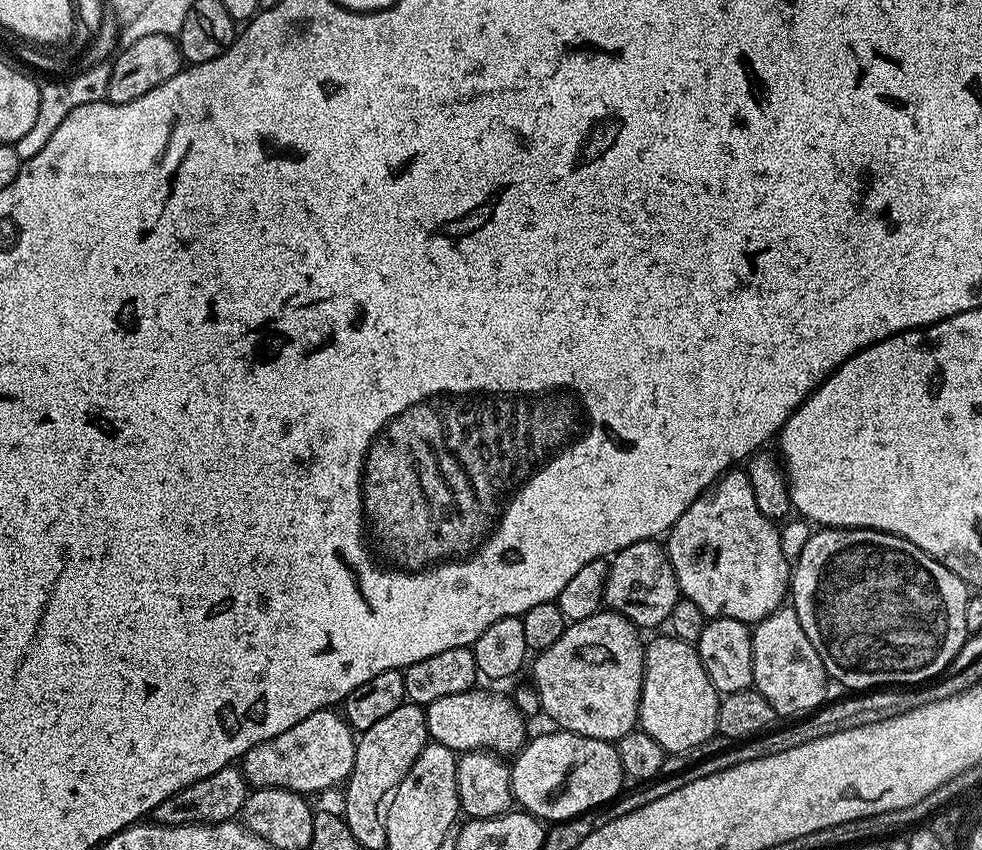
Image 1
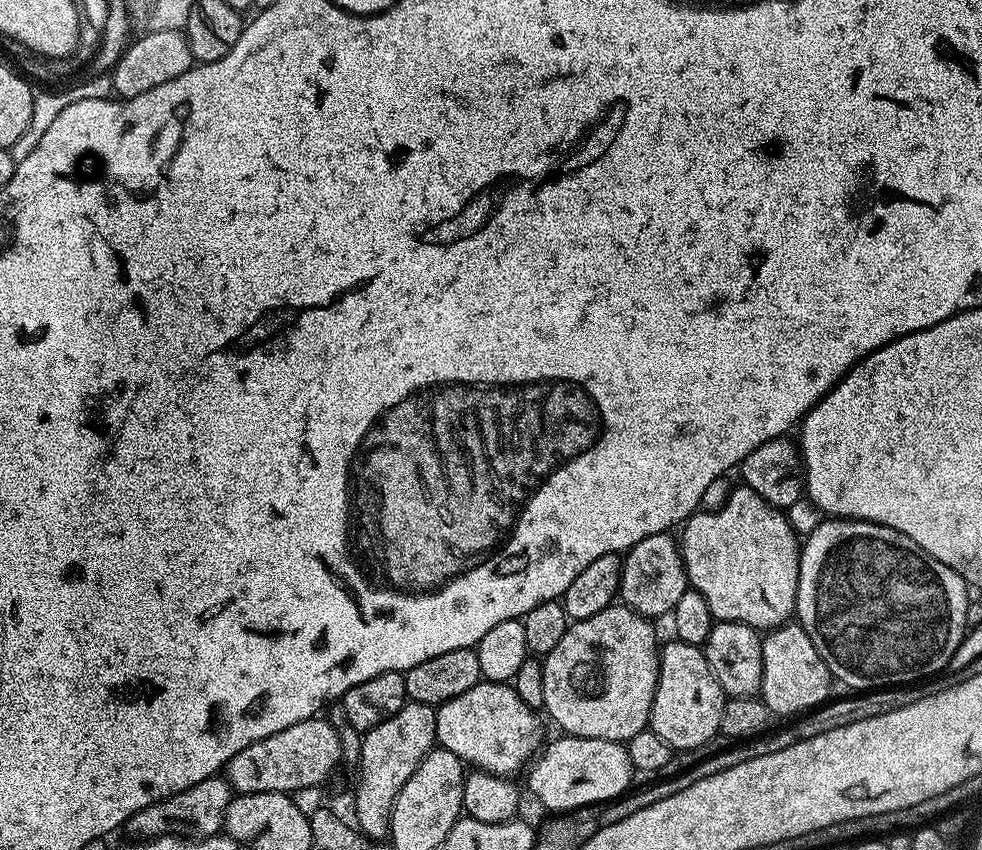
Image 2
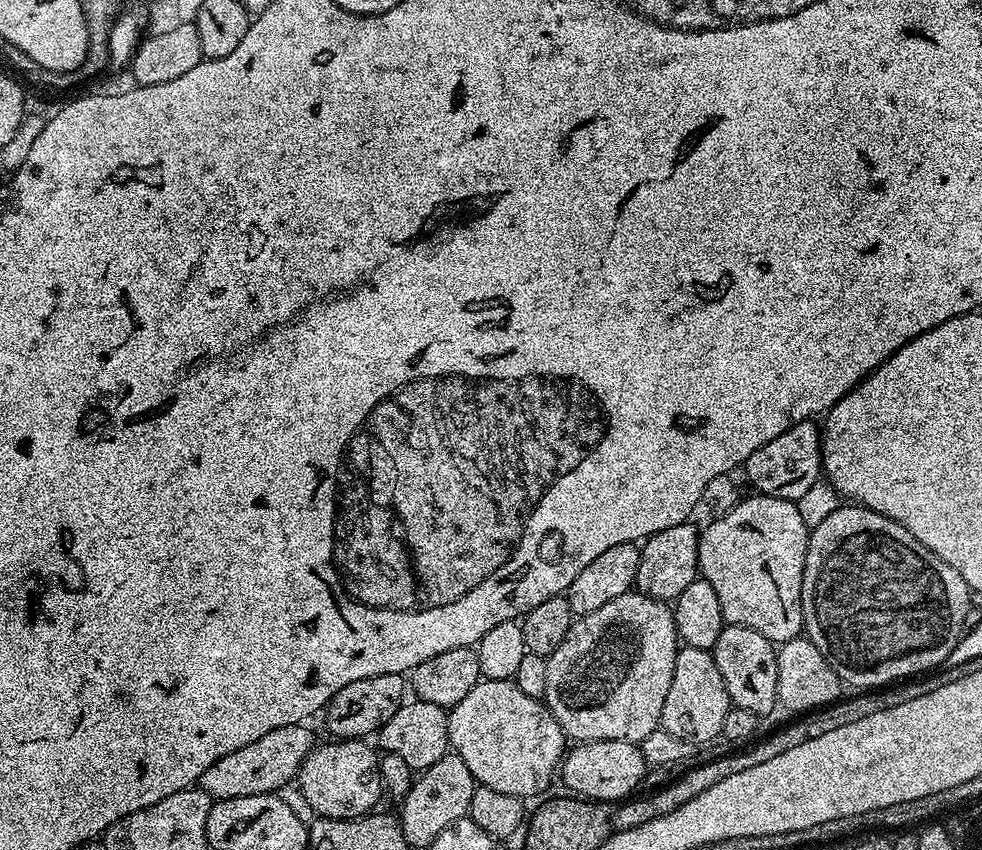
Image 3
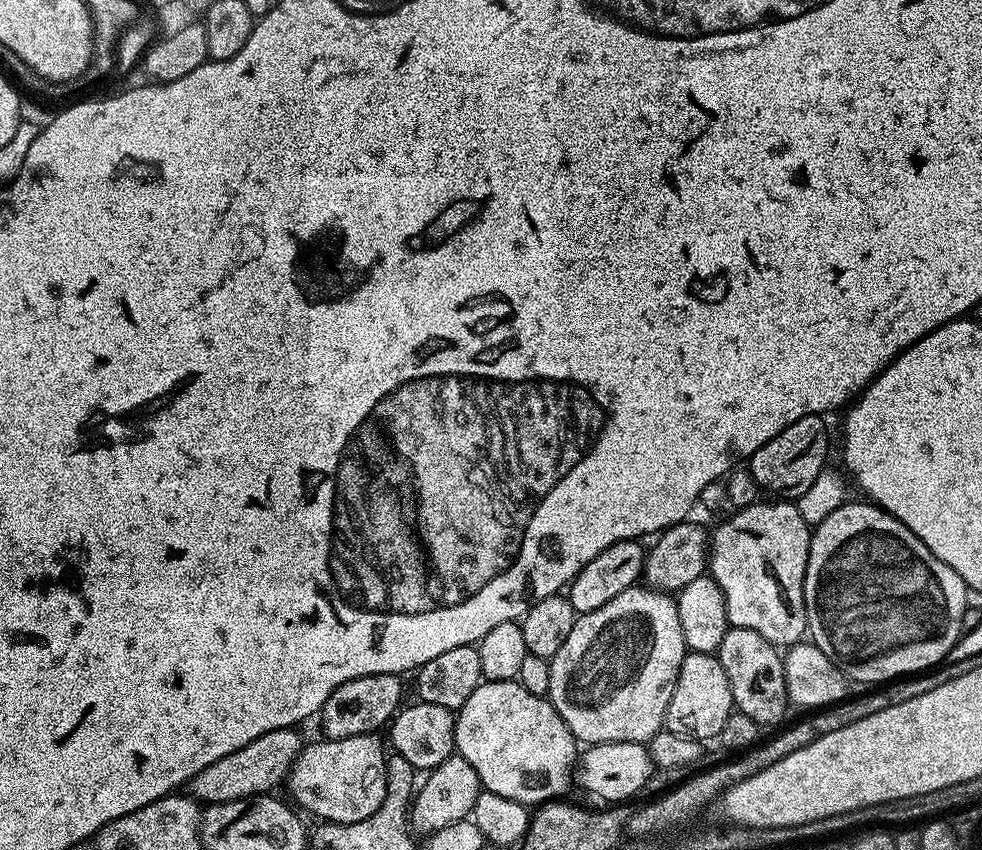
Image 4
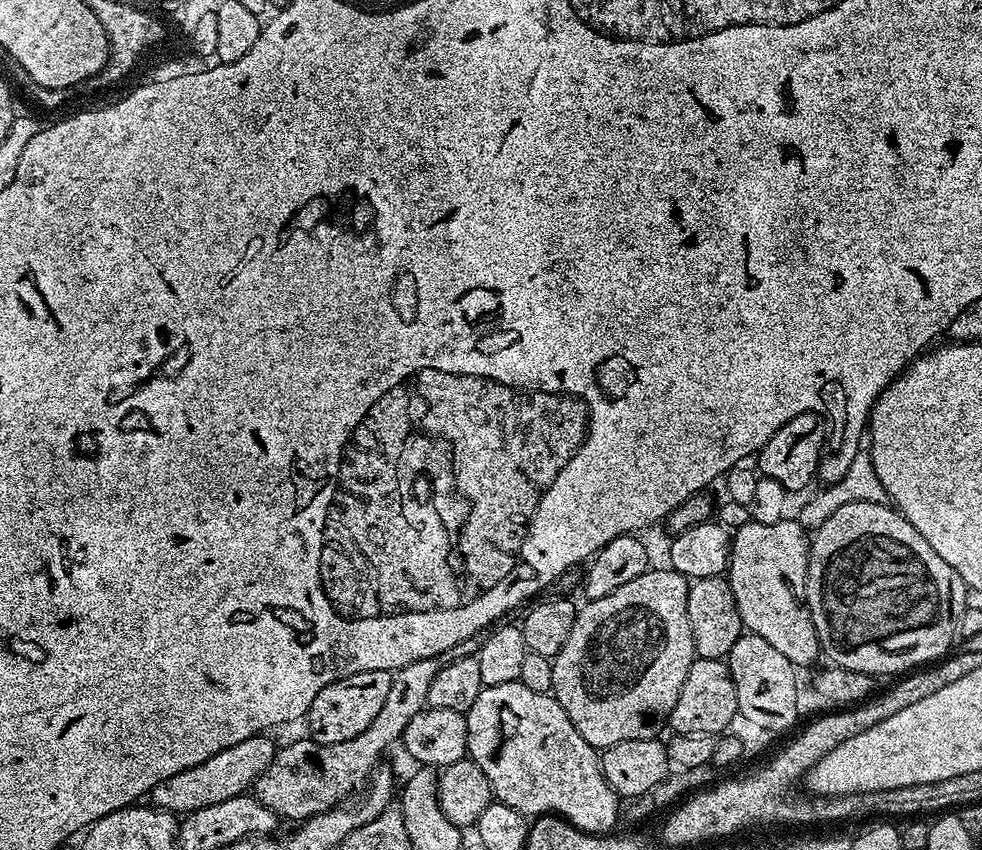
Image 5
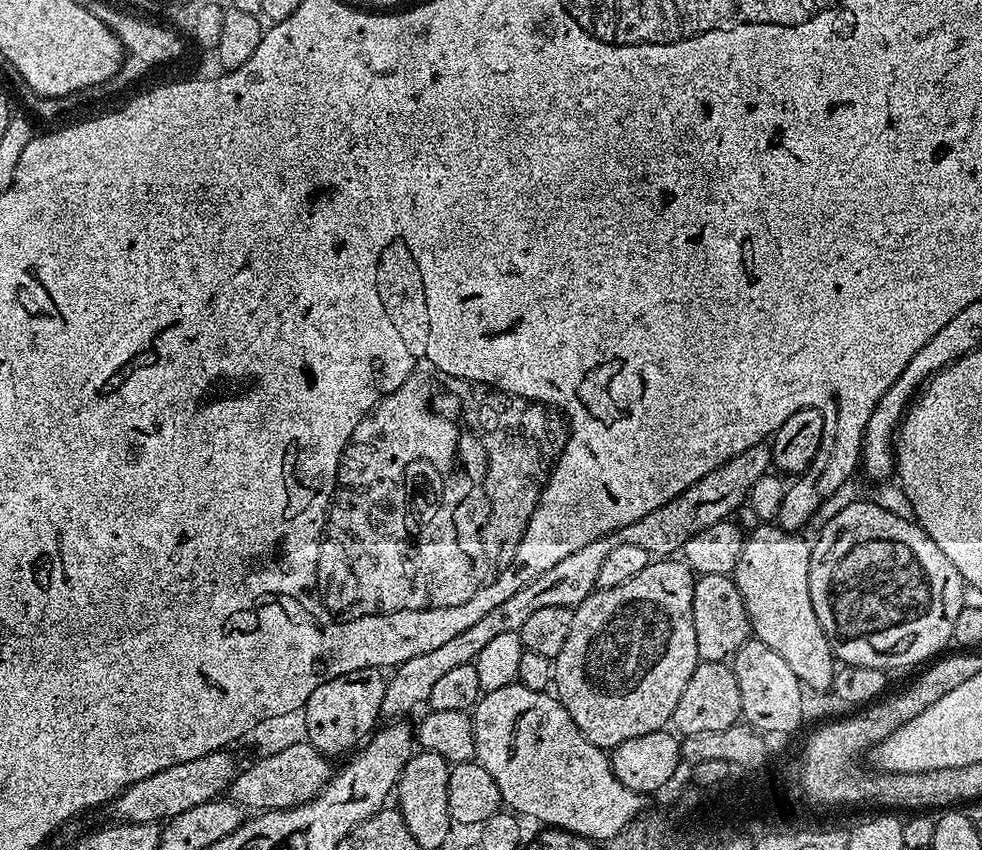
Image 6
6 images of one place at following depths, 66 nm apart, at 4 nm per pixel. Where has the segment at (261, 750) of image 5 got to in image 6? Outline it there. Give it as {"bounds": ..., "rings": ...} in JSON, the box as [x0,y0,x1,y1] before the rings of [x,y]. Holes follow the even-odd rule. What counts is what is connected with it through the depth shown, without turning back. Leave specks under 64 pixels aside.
{"bounds":[110,750,238,824],"rings":[[[228,750],[211,752],[190,762],[178,762],[178,766],[166,766],[166,770],[142,778],[142,782],[134,782],[112,801],[110,811],[116,815],[113,817],[125,824],[156,824],[173,820],[178,814],[186,814],[186,810],[194,810],[194,806],[223,797],[238,771],[236,760],[230,753]]]}

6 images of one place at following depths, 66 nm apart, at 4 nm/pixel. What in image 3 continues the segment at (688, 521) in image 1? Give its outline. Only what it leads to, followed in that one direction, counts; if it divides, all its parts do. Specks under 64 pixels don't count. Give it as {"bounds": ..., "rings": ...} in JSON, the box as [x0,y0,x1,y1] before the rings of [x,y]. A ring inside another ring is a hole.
{"bounds":[699,495,810,646],"rings":[[[751,495],[700,532],[699,575],[708,580],[710,586],[714,586],[714,594],[718,594],[720,609],[728,624],[741,624],[750,630],[758,630],[767,640],[779,646],[788,640],[797,639],[804,632],[802,578],[810,524],[804,521],[800,513],[801,505],[797,501]]]}

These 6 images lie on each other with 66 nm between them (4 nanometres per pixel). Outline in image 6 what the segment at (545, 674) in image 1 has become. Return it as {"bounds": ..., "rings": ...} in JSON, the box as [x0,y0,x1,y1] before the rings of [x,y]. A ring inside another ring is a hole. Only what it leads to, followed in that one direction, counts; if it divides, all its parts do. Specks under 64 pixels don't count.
{"bounds":[554,558,701,750],"rings":[[[656,558],[644,569],[642,574],[634,574],[630,582],[622,582],[622,586],[601,588],[594,591],[576,605],[574,622],[570,626],[570,634],[562,650],[554,657],[554,695],[560,705],[574,718],[574,726],[582,730],[582,734],[599,748],[611,750],[630,738],[642,738],[642,734],[654,734],[669,727],[674,706],[678,706],[678,698],[682,698],[682,690],[686,690],[686,682],[690,682],[690,674],[694,674],[697,664],[701,663],[698,654],[698,638],[694,638],[694,586],[697,577],[691,568],[680,558]]]}

